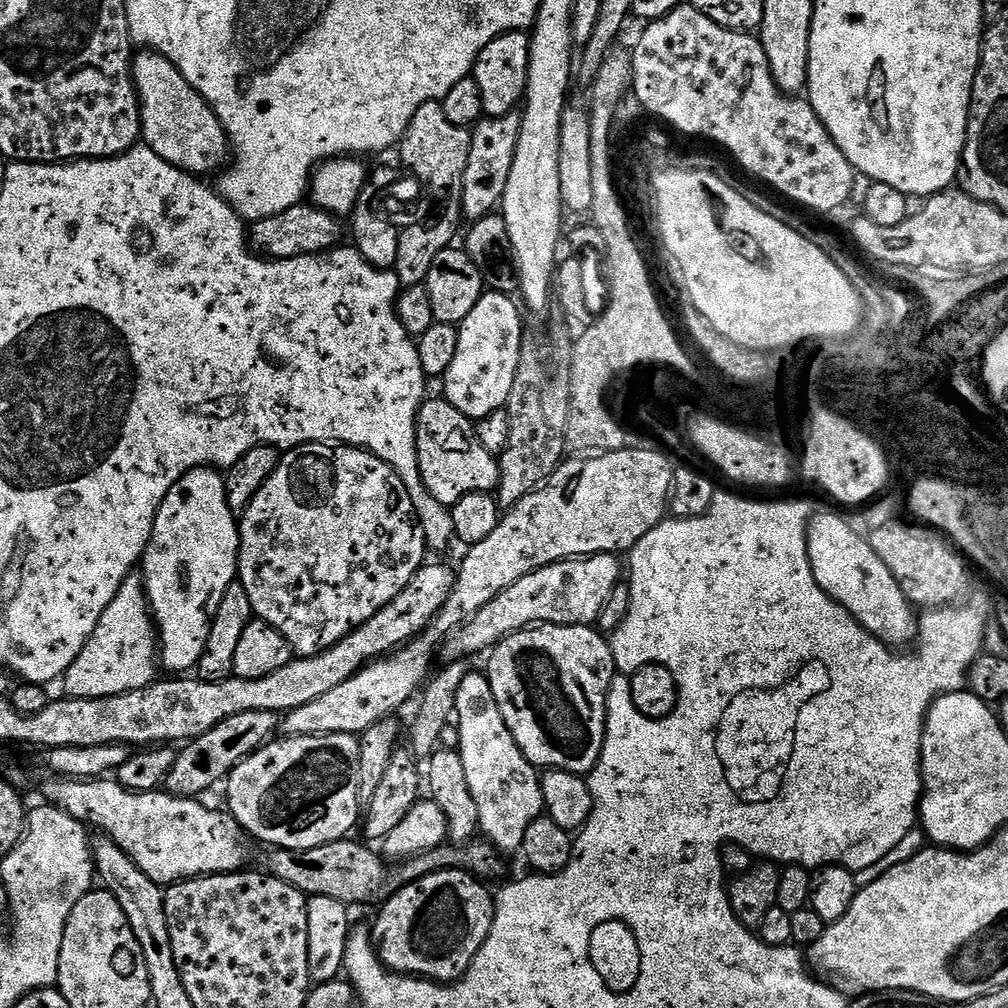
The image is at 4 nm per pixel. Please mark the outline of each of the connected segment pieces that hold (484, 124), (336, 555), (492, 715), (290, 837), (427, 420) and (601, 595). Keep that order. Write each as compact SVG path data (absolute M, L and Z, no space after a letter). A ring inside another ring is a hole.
M520 112L505 116L485 116L471 129L470 158L466 162L466 174L462 178L462 212L469 221L481 220L495 213L503 201L506 178L510 178L510 166L514 164L514 150L518 148Z
M331 443L323 444L299 444L298 447L285 451L280 458L280 465L270 474L270 478L254 494L250 506L239 517L240 525L240 571L238 582L246 586L246 594L250 594L250 604L257 620L264 620L286 642L290 642L293 653L296 656L313 656L319 652L325 652L328 648L333 648L342 638L349 636L358 626L362 626L382 606L394 602L398 594L414 578L423 564L426 563L426 545L424 542L424 531L420 529L420 521L416 519L414 502L410 502L410 494L402 482L400 475L392 469L389 464L382 462L373 452L362 448L351 446L333 446Z
M470 670L458 688L456 716L460 743L458 751L462 767L466 769L466 783L474 794L474 806L478 806L480 832L501 853L519 853L524 847L526 830L544 812L541 773L522 754L514 742L514 734L498 710L498 698L490 690L490 682L483 671Z
M346 734L329 736L290 736L276 738L258 749L228 775L228 808L233 820L245 833L257 836L273 849L285 848L291 852L326 846L335 840L345 839L362 816L359 796L360 741Z
M425 399L416 416L416 449L426 490L449 506L458 503L471 492L492 492L500 482L497 457L482 446L476 437L476 426L448 400Z
M599 552L597 556L561 560L559 564L526 574L526 578L518 578L514 586L486 602L478 614L467 617L466 622L448 637L442 648L444 660L460 662L468 658L464 656L472 656L475 652L487 653L515 632L541 624L595 625L602 614L602 606L606 606L606 598L610 598L622 582L620 560L619 555Z

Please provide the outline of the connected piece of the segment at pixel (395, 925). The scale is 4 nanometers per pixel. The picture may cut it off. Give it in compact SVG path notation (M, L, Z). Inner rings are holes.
M447 868L424 876L412 884L397 887L383 901L384 909L381 910L380 917L376 920L376 928L371 929L380 961L390 971L406 976L419 976L441 984L451 984L461 980L470 970L478 950L482 950L492 929L494 896L491 891L488 893L483 887L487 888L472 873L460 868Z

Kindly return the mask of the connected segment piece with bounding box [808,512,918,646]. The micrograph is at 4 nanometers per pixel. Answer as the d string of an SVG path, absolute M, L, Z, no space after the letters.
M820 512L809 519L808 557L818 586L822 586L824 593L842 605L871 636L876 636L889 646L908 646L900 644L908 644L911 640L913 643L917 639L918 616L915 616L917 613L913 605L908 603L906 594L902 594L902 586L894 582L894 574L890 574L886 562L874 554L871 539L864 537L863 540L838 513Z

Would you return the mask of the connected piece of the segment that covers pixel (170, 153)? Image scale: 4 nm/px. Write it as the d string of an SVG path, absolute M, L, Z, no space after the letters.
M151 50L137 51L132 57L132 82L136 86L136 97L140 99L140 131L142 133L143 143L147 144L150 150L154 150L154 154L158 154L158 158L162 158L166 162L170 162L175 166L175 168L180 168L184 172L193 173L200 178L207 177L207 172L213 172L213 174L219 173L221 169L229 163L230 137L228 133L225 132L220 119L218 119L214 114L211 104L205 102L200 91L198 91L194 86L190 86L190 82L186 82L186 78L177 70L174 66L174 62L170 62L162 54L158 54Z

